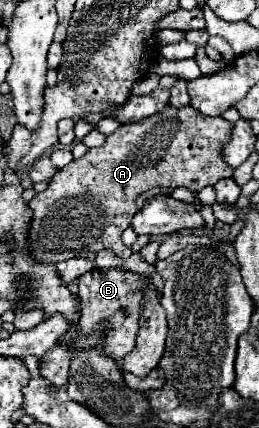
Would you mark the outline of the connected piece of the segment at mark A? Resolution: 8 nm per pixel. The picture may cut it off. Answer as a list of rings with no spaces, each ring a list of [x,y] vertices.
[[[191,104],[183,108],[167,106],[161,112],[127,126],[119,126],[113,134],[107,136],[105,144],[99,148],[87,150],[79,160],[73,160],[65,168],[57,170],[47,190],[35,194],[29,202],[33,212],[29,224],[29,254],[37,264],[55,264],[59,260],[71,260],[75,256],[91,256],[99,250],[113,250],[119,258],[129,258],[131,248],[123,246],[121,234],[129,227],[135,210],[135,198],[153,188],[153,186],[185,186],[193,192],[199,192],[203,186],[213,186],[221,178],[231,178],[233,168],[223,160],[223,148],[231,140],[233,122],[223,116],[205,116],[195,110]]]

